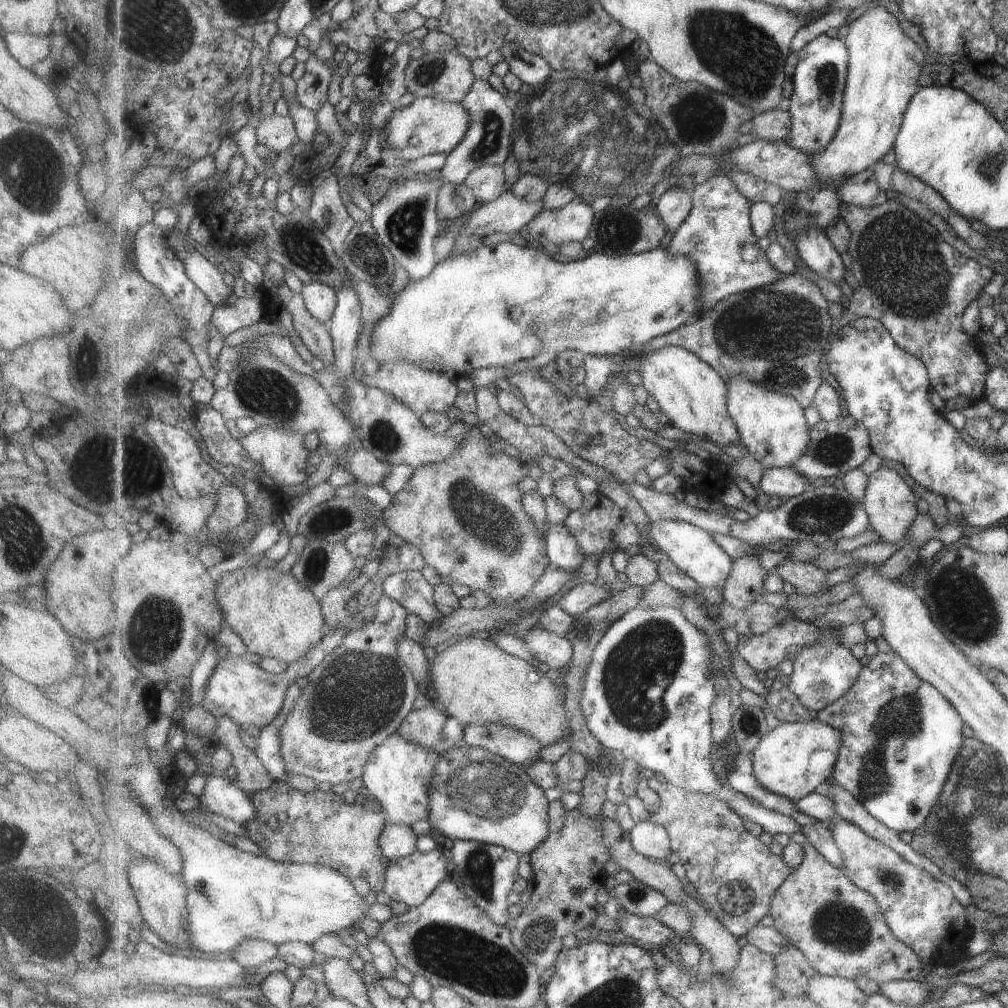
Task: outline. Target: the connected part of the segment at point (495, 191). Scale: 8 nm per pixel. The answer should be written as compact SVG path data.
M483 165L465 180L481 204L497 201L505 191L505 170L501 165Z

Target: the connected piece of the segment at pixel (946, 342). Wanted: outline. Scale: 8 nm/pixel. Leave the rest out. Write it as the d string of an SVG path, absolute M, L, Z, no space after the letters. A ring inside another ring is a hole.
M889 199L870 209L853 207L843 202L841 210L842 220L847 222L852 231L848 253L852 258L851 272L857 279L857 286L848 292L849 304L843 308L840 318L832 321L833 336L855 320L864 317L876 319L887 328L903 351L909 351L926 364L932 388L944 402L961 395L968 397L969 402L983 399L990 374L989 366L985 362L979 336L971 339L965 334L963 316L971 302L979 298L983 288L995 276L993 270L980 261L973 261L970 253L961 245L947 242L933 224L916 216L907 206L895 200Z

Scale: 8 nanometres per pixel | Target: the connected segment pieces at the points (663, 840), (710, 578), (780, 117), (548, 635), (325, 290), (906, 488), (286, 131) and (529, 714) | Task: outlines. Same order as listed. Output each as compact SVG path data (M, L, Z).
M652 821L636 824L629 832L630 840L637 853L646 858L665 862L672 854L672 843L669 832Z
M677 519L651 521L646 538L693 581L703 587L719 587L727 583L734 568L734 559L715 542L713 534Z
M778 109L759 113L752 120L751 132L759 140L785 141L785 138L790 138L791 120L788 112Z
M535 626L522 633L516 636L517 639L525 644L538 662L548 665L551 671L563 668L567 674L574 658L574 647L568 637Z
M315 282L303 284L301 294L310 314L323 323L329 323L335 317L338 306L338 292L331 286Z
M880 467L868 476L868 488L864 497L864 510L869 514L872 530L881 536L882 541L898 545L909 533L912 523L918 518L918 500L913 494L908 480L903 478L897 470Z
M289 114L264 117L255 129L258 143L277 154L298 142L298 131Z
M470 635L450 647L438 652L431 660L428 676L431 680L432 695L444 714L463 725L485 725L502 723L527 732L545 746L555 744L559 738L569 736L571 741L571 722L568 718L565 700L559 698L557 688L550 674L543 674L534 663L523 658L511 656L501 651L489 636Z

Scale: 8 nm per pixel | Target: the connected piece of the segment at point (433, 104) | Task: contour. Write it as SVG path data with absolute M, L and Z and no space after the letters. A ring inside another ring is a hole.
M419 97L415 98L406 108L401 110L395 108L393 110L389 122L382 128L386 130L386 135L380 136L380 142L392 145L397 150L397 158L413 162L426 155L451 153L466 138L471 122L470 111L462 102L447 101L432 97Z

